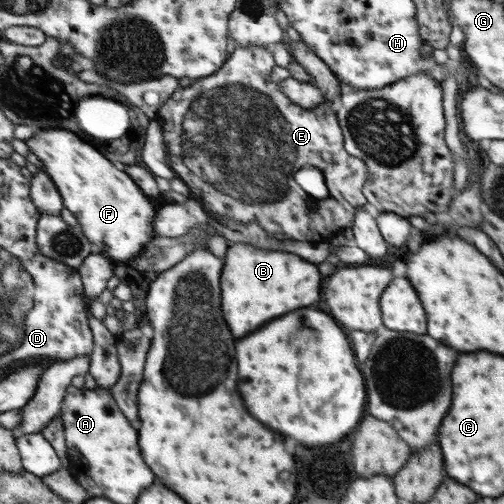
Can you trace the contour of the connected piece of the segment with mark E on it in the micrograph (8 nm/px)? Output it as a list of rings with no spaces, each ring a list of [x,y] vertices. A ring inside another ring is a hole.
[[[237,46],[216,74],[193,80],[187,87],[179,86],[173,92],[173,96],[160,108],[156,120],[163,132],[169,165],[190,189],[190,198],[195,199],[204,208],[210,208],[206,212],[228,216],[240,224],[256,222],[260,224],[260,228],[264,228],[264,232],[270,238],[276,238],[276,240],[324,243],[342,234],[346,228],[352,227],[359,208],[370,208],[364,193],[364,186],[369,180],[368,165],[364,160],[350,156],[345,148],[344,130],[330,102],[325,100],[314,109],[304,109],[298,104],[293,104],[281,86],[270,86],[267,78],[271,76],[276,65],[273,52],[270,52],[267,47]],[[304,167],[316,167],[323,172],[329,190],[328,198],[322,200],[304,198],[310,194],[302,192],[298,186],[296,186],[298,192],[294,188],[288,190],[290,172],[296,172]],[[286,190],[294,192],[294,196],[298,198],[284,198]]]

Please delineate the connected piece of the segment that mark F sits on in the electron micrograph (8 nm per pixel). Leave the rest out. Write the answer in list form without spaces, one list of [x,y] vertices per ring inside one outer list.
[[[43,128],[43,129],[35,129],[34,134],[29,139],[25,140],[25,143],[28,145],[29,152],[33,152],[38,156],[38,158],[42,161],[44,166],[44,172],[52,179],[52,182],[56,185],[56,188],[59,190],[60,196],[63,200],[64,208],[67,208],[76,216],[79,225],[81,226],[82,232],[84,236],[94,245],[95,251],[100,252],[105,257],[111,258],[116,262],[126,262],[127,265],[132,266],[131,262],[134,259],[137,259],[137,256],[145,250],[145,244],[149,243],[150,239],[156,237],[154,232],[154,226],[152,226],[152,222],[156,219],[156,208],[154,208],[154,204],[157,204],[151,198],[146,198],[144,194],[142,194],[141,187],[136,183],[132,182],[132,178],[126,174],[126,172],[120,172],[110,160],[106,160],[96,148],[92,148],[90,144],[86,144],[84,140],[80,140],[74,132],[68,132],[68,130],[59,129],[59,128]]]

